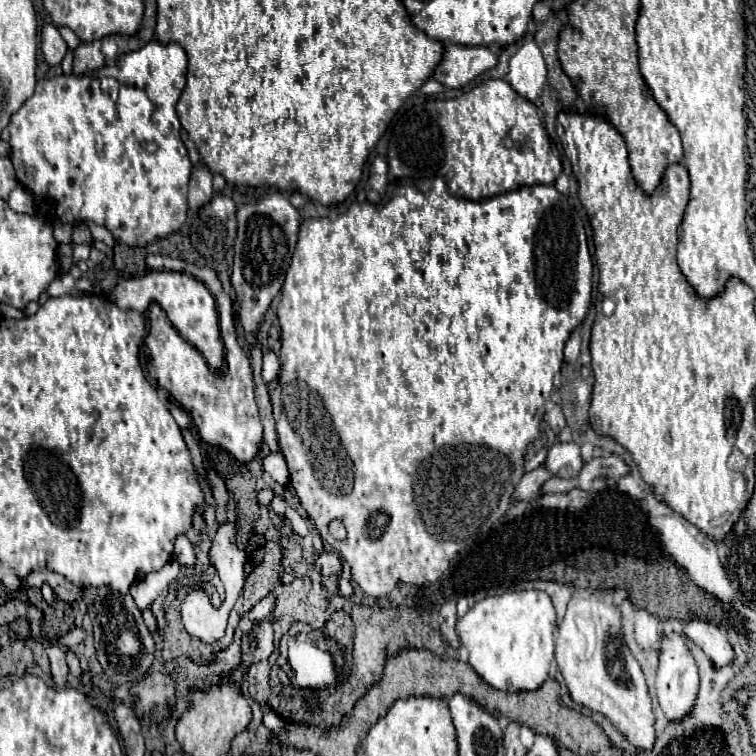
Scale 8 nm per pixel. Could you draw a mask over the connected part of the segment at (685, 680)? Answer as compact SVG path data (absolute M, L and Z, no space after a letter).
M665 632L661 636L661 648L659 648L659 666L657 666L657 696L659 704L669 720L683 718L695 702L699 686L697 676L697 664L691 654L691 650L685 644L685 636L679 632Z

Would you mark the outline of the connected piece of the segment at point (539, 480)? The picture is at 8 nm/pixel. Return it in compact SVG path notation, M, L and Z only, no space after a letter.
M539 464L535 470L531 470L531 472L527 472L527 474L523 476L523 480L519 482L519 486L517 486L517 490L515 490L515 496L517 496L519 500L529 500L529 498L533 498L535 492L539 490L539 486L541 486L545 480L549 480L549 478L551 478L551 474L549 474L549 470L545 468L545 464Z

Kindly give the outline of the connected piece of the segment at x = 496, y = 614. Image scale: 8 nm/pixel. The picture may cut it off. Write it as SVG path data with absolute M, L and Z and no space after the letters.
M539 590L511 591L479 600L463 618L457 620L461 644L469 650L469 664L493 688L533 690L539 688L555 660L555 610L551 598Z

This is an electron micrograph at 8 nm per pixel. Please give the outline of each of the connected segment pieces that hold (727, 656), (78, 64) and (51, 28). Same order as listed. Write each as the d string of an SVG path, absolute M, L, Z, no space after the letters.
M689 620L685 622L683 634L691 638L715 662L715 666L727 666L735 660L733 646L721 626L707 620Z
M101 40L93 42L81 42L75 48L75 62L73 62L73 72L75 74L85 74L87 70L99 70L105 66L105 58L101 54Z
M45 24L41 28L41 52L45 56L45 62L49 66L55 66L55 64L61 64L65 52L67 52L67 44L65 40L61 38L59 30L55 24Z

